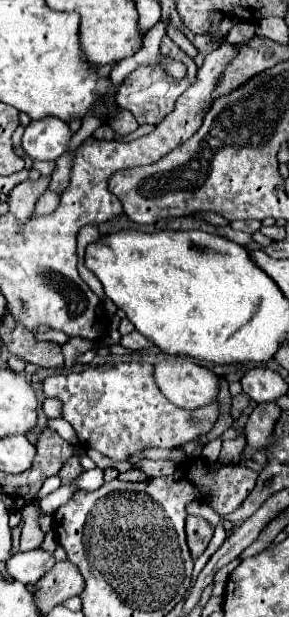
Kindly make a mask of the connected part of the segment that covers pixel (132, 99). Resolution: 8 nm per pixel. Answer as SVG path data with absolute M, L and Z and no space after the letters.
M163 37L161 41L161 55L163 57L169 57L169 59L175 59L175 61L183 61L187 65L187 75L183 79L173 79L161 65L141 65L139 69L135 69L127 79L125 83L121 85L119 93L117 93L117 103L119 107L123 109L129 109L133 113L133 117L137 119L137 123L161 123L163 117L167 113L171 113L171 109L175 107L175 101L177 97L195 81L195 75L197 75L197 65L193 63L193 59L183 51L179 49L169 37Z

